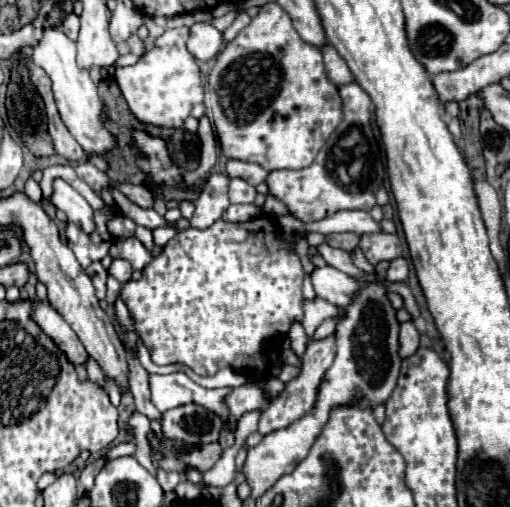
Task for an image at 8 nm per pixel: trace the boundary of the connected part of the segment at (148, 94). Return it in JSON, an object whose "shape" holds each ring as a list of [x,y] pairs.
{"shape":[[[188,27],[168,29],[154,47],[132,67],[116,67],[116,83],[130,111],[142,121],[160,127],[182,127],[196,103],[202,103],[202,79],[196,59],[188,53]]]}

